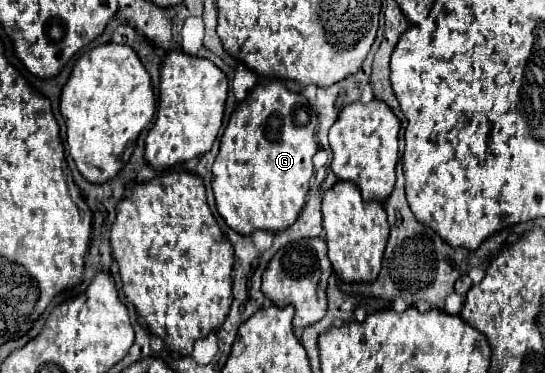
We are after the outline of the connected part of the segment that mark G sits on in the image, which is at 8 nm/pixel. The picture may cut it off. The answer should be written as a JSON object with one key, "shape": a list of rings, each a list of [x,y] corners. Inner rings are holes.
{"shape":[[[269,81],[267,85],[257,85],[257,87],[247,95],[247,99],[237,105],[237,109],[233,111],[233,115],[231,115],[231,119],[229,119],[229,125],[227,125],[223,137],[221,137],[221,147],[219,147],[217,159],[215,159],[215,163],[213,163],[213,183],[211,183],[213,195],[215,195],[215,207],[217,207],[219,215],[223,217],[223,221],[227,223],[227,227],[231,227],[233,231],[237,231],[237,233],[241,233],[241,235],[251,235],[251,233],[255,233],[257,229],[265,229],[265,231],[273,231],[273,233],[275,233],[275,231],[283,231],[283,229],[287,229],[291,223],[295,223],[295,219],[299,217],[299,211],[303,209],[305,197],[307,197],[307,193],[309,193],[309,181],[311,181],[311,177],[313,177],[313,163],[311,163],[311,159],[313,159],[315,151],[319,149],[319,145],[317,145],[317,141],[315,141],[315,127],[317,127],[317,117],[315,117],[313,109],[309,107],[307,99],[305,99],[301,93],[291,93],[281,81]]]}

